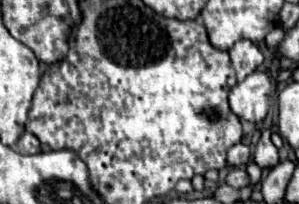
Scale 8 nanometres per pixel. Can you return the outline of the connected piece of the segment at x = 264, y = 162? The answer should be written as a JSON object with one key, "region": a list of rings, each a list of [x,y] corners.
{"region":[[[264,127],[262,129],[262,137],[256,145],[256,151],[254,151],[254,161],[262,167],[262,169],[272,169],[276,163],[278,163],[278,149],[274,147],[272,139],[272,127]]]}

